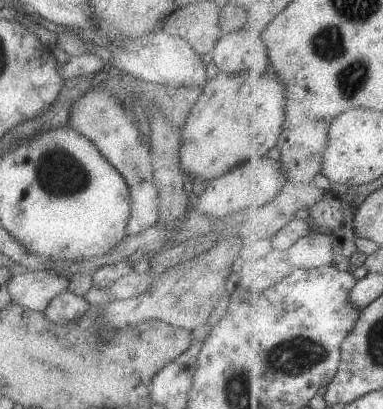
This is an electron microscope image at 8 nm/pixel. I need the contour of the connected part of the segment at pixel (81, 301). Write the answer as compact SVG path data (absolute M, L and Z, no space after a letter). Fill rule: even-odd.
M65 290L55 295L42 312L49 323L61 324L79 319L83 313L89 311L89 305L83 297Z

